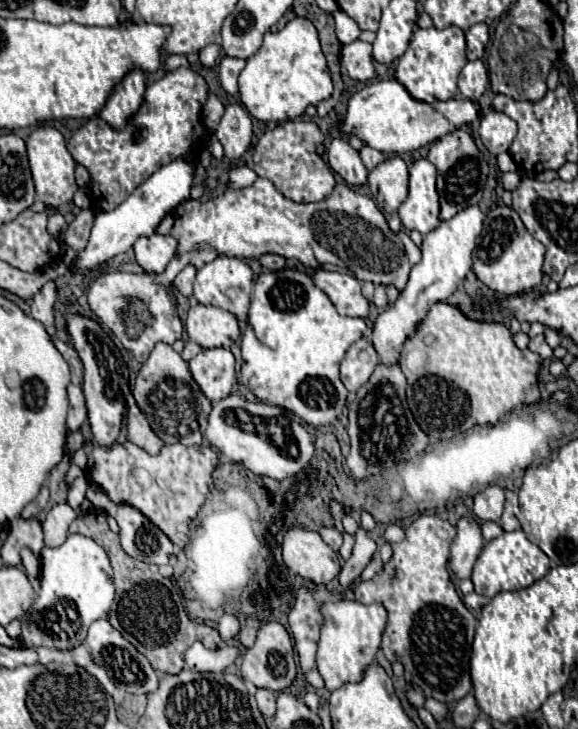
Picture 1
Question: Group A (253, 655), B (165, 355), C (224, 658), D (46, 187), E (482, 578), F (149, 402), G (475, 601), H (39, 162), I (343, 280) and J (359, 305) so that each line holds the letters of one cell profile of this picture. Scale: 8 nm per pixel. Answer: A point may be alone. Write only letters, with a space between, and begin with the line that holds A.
A
B F
C
D H
E
G
I J

